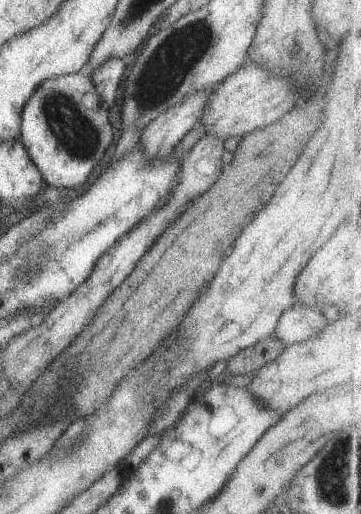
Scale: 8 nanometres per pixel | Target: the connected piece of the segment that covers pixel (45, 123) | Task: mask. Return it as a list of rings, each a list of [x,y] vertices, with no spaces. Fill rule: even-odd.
[[[112,58],[90,74],[85,70],[50,78],[32,94],[21,115],[19,141],[25,147],[29,160],[42,176],[43,183],[59,189],[81,189],[99,165],[113,139],[107,121],[108,108],[117,101],[124,65]],[[83,95],[99,96],[100,107],[83,107]]]

